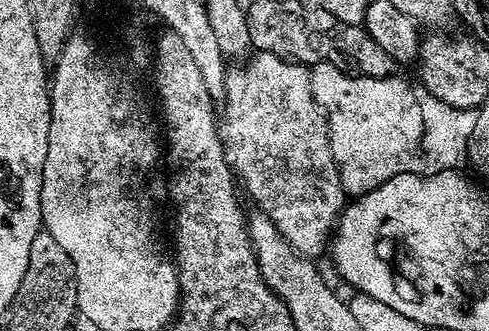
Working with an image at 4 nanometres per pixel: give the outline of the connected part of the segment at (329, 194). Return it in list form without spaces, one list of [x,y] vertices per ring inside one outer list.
[[[261,51],[245,67],[229,70],[224,77],[224,92],[228,104],[219,116],[220,138],[224,142],[224,155],[239,186],[253,199],[259,211],[276,226],[281,237],[298,254],[317,257],[325,254],[334,234],[337,219],[346,206],[340,174],[332,162],[328,144],[328,124],[316,102],[312,99],[312,77],[307,66],[285,61],[271,51]]]

